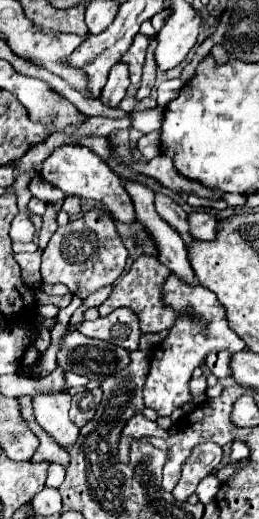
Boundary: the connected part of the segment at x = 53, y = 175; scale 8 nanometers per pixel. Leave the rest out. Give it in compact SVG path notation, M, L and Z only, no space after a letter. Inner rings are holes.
M79 144L59 146L43 162L41 176L47 182L51 182L51 186L59 188L65 196L79 196L79 198L87 198L87 200L97 200L103 206L107 206L107 210L111 210L111 214L119 222L129 224L129 226L135 222L133 202L131 202L127 190L123 190L119 176L109 168L109 164L103 158L99 158L93 150L87 150L87 146L79 146Z

